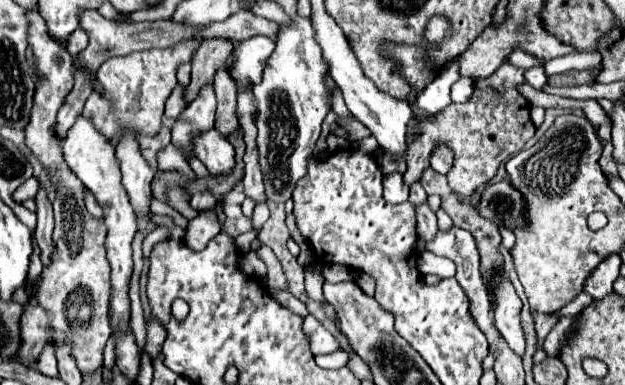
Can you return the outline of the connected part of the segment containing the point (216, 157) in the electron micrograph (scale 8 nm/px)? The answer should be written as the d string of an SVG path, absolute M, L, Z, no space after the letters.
M216 130L206 132L194 140L196 144L196 158L210 170L212 176L230 174L236 166L234 146L222 138Z

